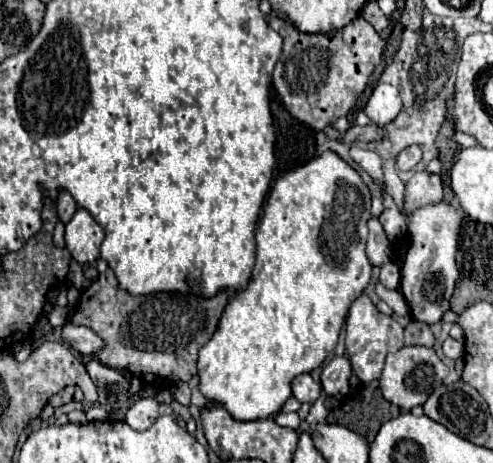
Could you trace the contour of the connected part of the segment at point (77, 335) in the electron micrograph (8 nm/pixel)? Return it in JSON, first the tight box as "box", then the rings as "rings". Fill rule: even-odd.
{"box":[62,324,106,356],"rings":[[[66,324],[62,330],[62,338],[68,346],[72,346],[82,356],[94,356],[96,352],[100,352],[106,346],[106,342],[94,330],[86,326]]]}

